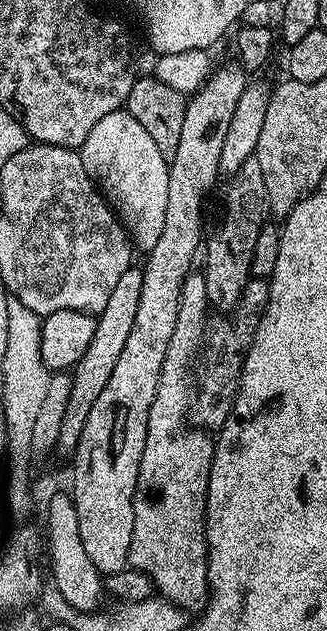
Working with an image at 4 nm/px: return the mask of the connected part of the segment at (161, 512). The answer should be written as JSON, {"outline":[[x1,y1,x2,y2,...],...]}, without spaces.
{"outline":[[192,272,180,292,176,332,168,340,168,356,162,361,160,380,148,412,144,456,140,460,138,487,134,493,134,519,129,565,146,573,162,598,187,612,205,611,210,600,206,563,206,497,214,459,215,439,207,431,188,424,190,403,196,389,196,359,208,330,208,284,202,272]]}

